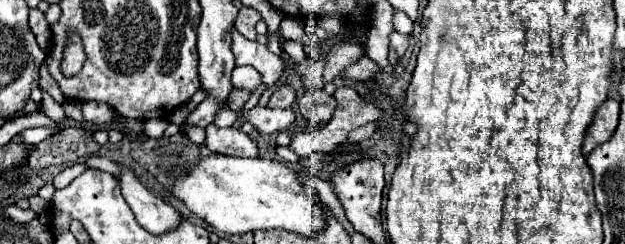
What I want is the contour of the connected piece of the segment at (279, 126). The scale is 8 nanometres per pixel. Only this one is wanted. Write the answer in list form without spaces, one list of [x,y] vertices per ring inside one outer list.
[[[254,107],[244,113],[246,121],[254,123],[260,133],[280,133],[286,131],[294,123],[292,109],[270,109],[270,107]]]

